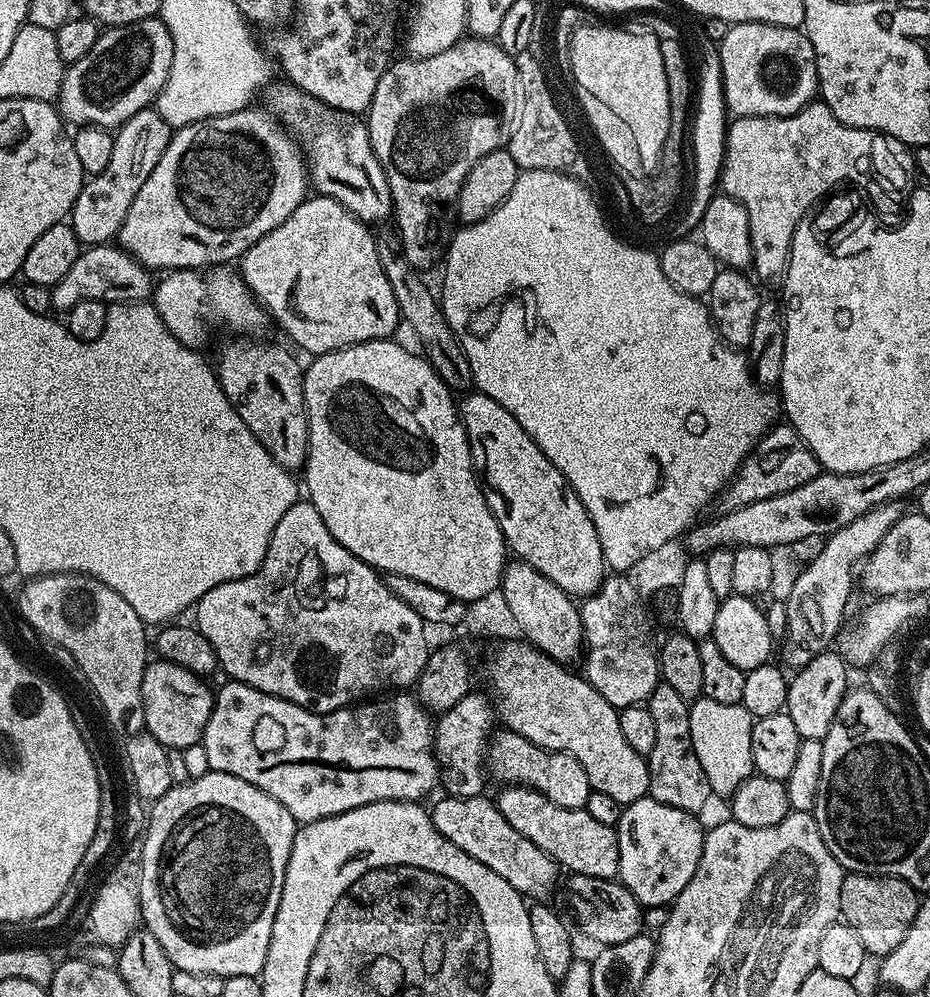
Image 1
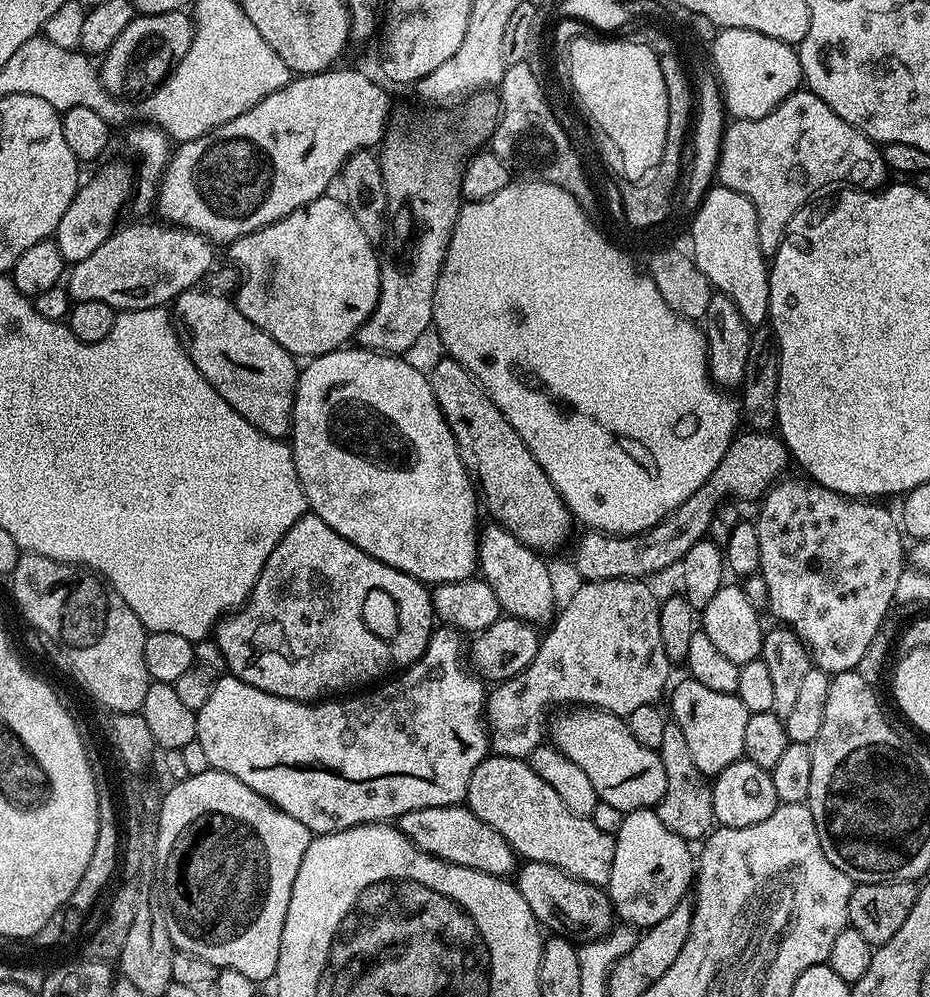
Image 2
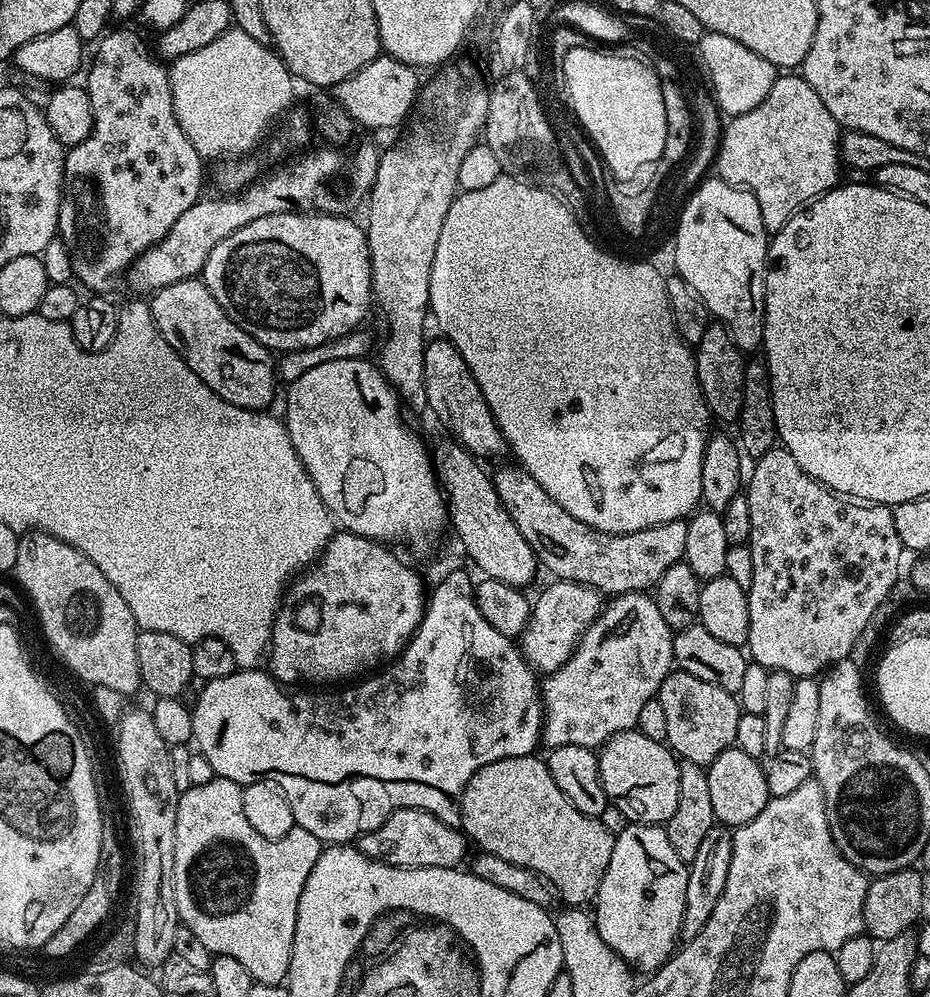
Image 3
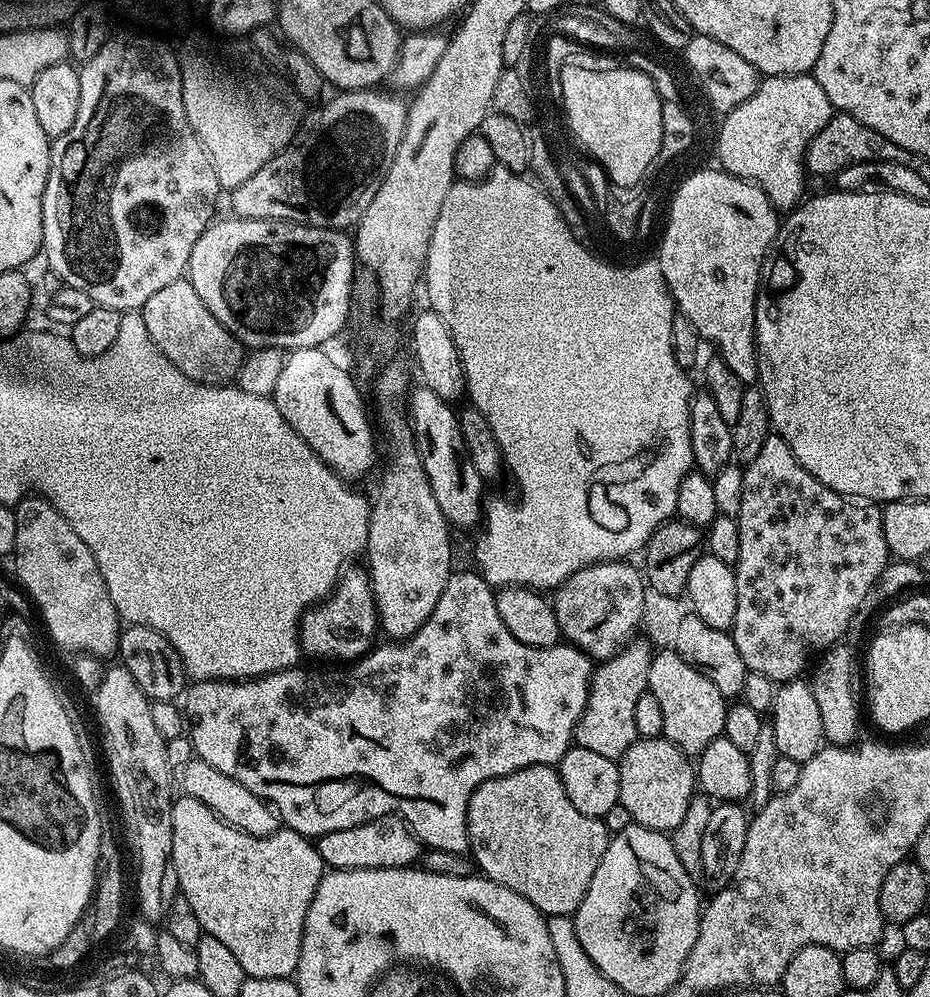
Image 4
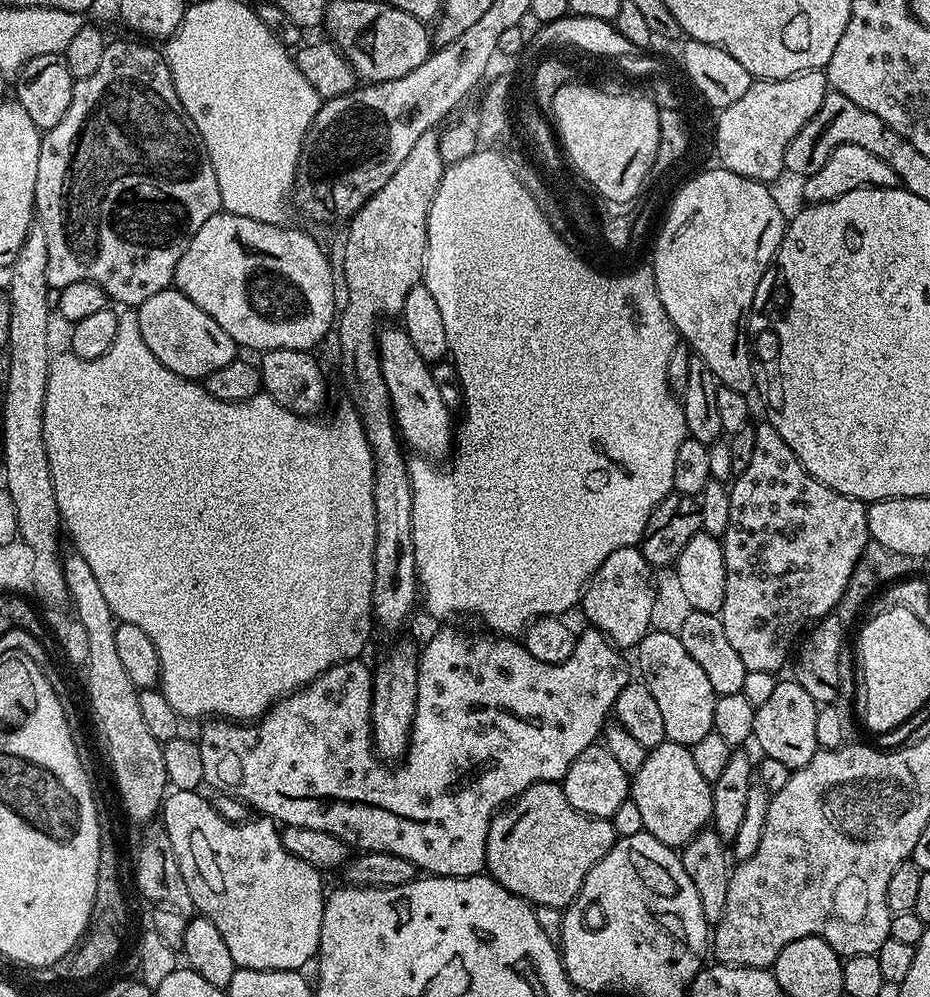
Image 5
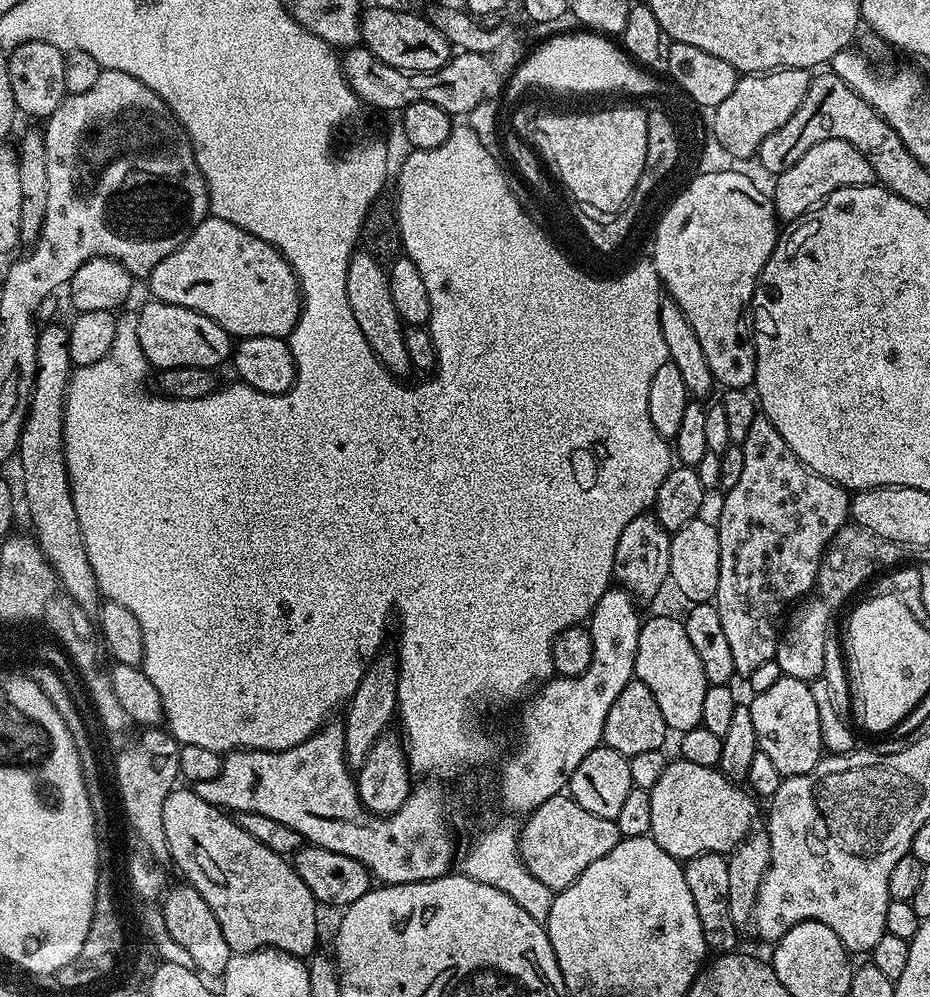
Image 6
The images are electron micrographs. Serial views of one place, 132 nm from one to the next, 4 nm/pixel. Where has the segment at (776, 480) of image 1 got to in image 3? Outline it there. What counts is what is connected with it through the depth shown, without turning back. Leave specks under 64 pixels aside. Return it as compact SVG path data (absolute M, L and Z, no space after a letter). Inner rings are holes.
M519 463L504 464L497 472L491 473L492 485L502 502L506 506L506 514L514 518L514 526L522 533L522 538L530 542L530 550L534 550L539 567L544 568L558 580L569 580L578 582L582 586L592 587L594 591L605 597L621 596L627 592L648 592L655 589L656 583L670 570L670 566L681 563L686 550L686 523L684 520L666 522L649 528L638 528L630 534L610 534L604 530L594 530L586 526L586 522L578 522L574 514L566 514L534 477L521 468Z

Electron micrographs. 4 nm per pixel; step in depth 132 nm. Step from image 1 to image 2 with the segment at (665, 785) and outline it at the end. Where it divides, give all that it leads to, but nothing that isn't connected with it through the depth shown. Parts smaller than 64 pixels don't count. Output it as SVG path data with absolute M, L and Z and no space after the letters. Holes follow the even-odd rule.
M669 722L666 730L662 730L662 746L658 751L666 770L666 794L662 794L654 810L662 818L662 826L674 830L674 834L689 842L703 841L714 828L714 798L709 777L698 770L690 746L676 724Z

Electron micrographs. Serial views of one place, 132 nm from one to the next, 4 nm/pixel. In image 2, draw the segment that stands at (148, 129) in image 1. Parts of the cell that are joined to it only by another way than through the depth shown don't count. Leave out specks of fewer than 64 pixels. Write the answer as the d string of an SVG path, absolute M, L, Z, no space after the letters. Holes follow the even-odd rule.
M110 164L81 185L75 194L74 202L70 204L70 209L66 210L56 227L54 239L65 263L82 261L102 246L106 238L112 235L118 222L116 220L127 200L129 203L133 190L133 169L124 164Z

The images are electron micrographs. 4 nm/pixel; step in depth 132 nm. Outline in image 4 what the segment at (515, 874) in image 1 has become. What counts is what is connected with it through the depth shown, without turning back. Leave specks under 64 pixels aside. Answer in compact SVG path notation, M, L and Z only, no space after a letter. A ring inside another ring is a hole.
M379 816L376 820L371 820L358 826L350 826L346 830L337 832L327 832L322 834L315 841L318 854L322 858L325 869L335 870L382 870L383 868L410 868L419 861L422 855L422 845L412 829L404 823L403 819L398 816Z

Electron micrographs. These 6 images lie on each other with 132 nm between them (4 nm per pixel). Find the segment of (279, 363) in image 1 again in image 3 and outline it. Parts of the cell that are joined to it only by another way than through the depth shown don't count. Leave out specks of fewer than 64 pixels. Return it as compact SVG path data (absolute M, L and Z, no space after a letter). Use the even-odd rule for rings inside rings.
M193 278L174 282L151 293L152 317L166 342L198 374L218 398L251 412L267 409L276 392L278 377L273 353L238 326L218 306L218 298L210 294L203 279Z

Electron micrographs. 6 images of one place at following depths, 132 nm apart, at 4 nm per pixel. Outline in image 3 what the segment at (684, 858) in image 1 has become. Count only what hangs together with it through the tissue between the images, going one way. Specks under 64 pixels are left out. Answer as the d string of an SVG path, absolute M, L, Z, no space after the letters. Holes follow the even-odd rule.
M629 823L628 828L615 837L614 854L610 854L610 866L606 866L602 886L598 886L594 901L596 929L598 934L602 934L602 942L606 942L606 946L610 946L610 950L619 954L629 966L636 970L641 968L644 974L651 974L677 951L686 906L688 864L674 854L668 833L659 824Z

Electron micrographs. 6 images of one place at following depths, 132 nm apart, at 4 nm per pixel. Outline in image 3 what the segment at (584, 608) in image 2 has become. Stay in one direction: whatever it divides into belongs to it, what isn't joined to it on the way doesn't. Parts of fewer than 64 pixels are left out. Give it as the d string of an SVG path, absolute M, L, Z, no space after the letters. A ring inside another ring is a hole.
M627 592L611 597L582 634L568 661L543 677L543 747L551 750L558 746L586 746L596 750L614 734L633 731L642 706L657 699L662 682L673 671L673 635L674 629L666 626L666 618L662 618L655 599L648 592Z

